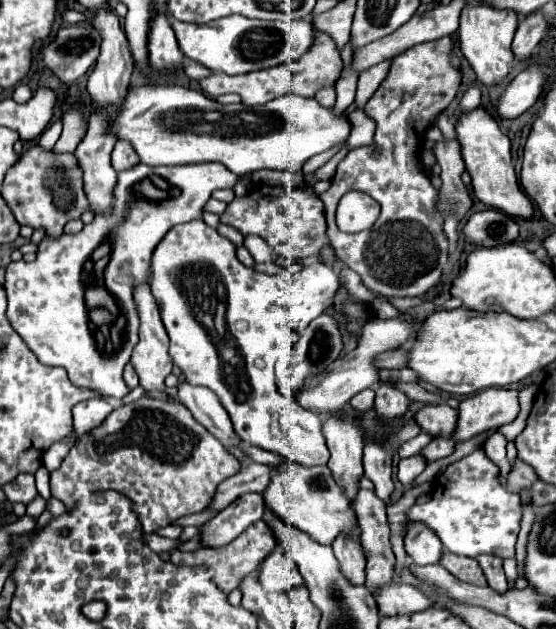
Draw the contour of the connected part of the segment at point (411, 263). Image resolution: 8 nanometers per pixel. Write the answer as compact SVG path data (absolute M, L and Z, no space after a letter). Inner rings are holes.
M440 38L432 42L422 42L412 48L408 48L404 54L396 56L392 62L392 68L386 76L386 80L380 84L380 88L372 94L372 98L366 102L364 112L376 122L376 132L374 132L374 146L360 146L354 148L340 164L338 170L332 178L332 186L320 194L320 200L326 206L326 222L328 222L328 236L330 242L342 262L346 262L348 268L360 274L362 282L366 288L372 292L378 292L382 296L420 296L432 290L442 276L442 268L448 260L448 238L442 230L444 218L436 212L436 188L430 182L430 176L424 174L418 166L418 154L420 146L424 140L424 132L436 124L438 114L454 100L458 86L460 86L460 70L452 64L450 54L452 54L454 42L452 38ZM374 150L380 150L374 154ZM350 190L360 190L370 194L376 202L380 202L382 212L376 220L376 224L370 230L358 232L358 234L346 234L340 232L334 220L336 206L340 198L350 192Z

